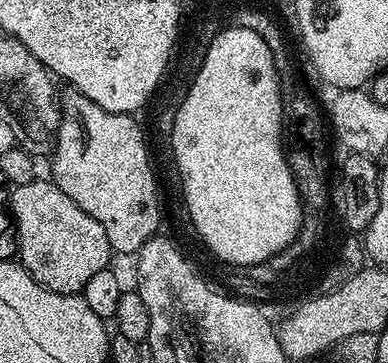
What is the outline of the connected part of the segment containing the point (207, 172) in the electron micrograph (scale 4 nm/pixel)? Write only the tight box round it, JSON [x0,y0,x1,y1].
[177,24,301,268]

